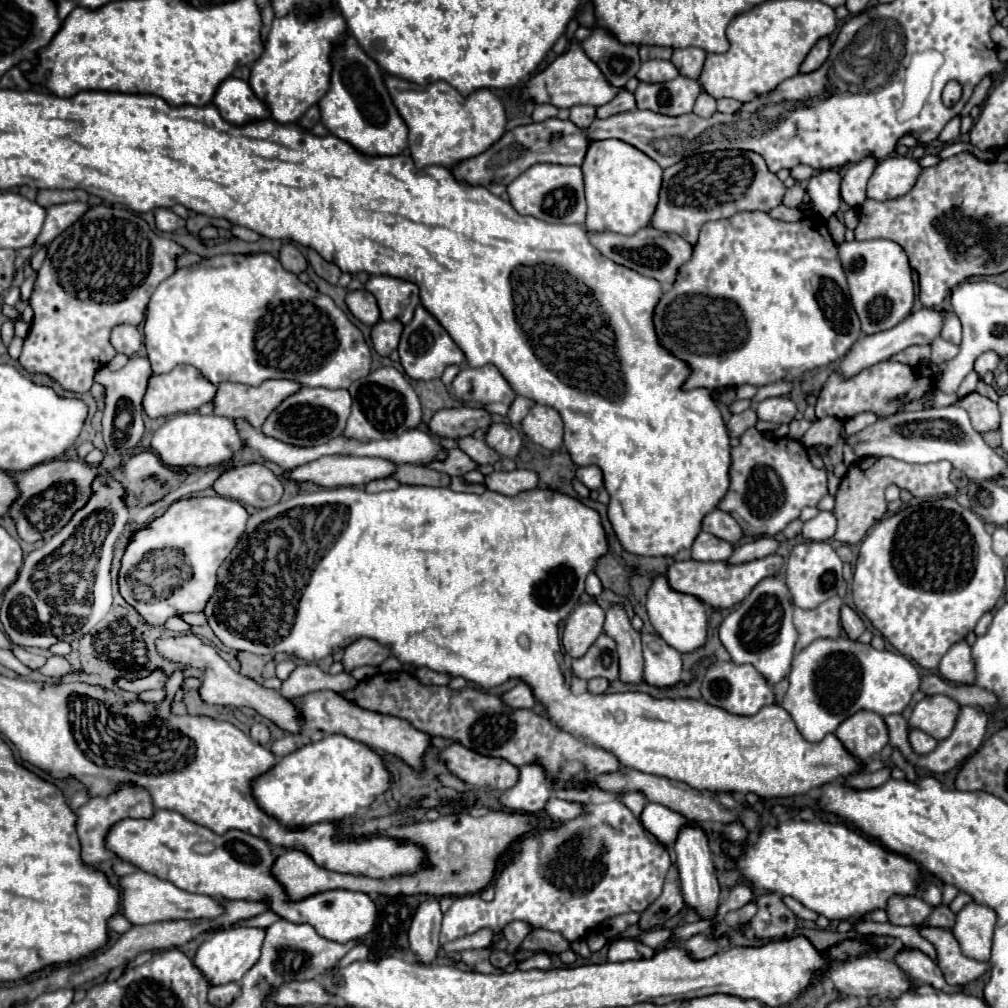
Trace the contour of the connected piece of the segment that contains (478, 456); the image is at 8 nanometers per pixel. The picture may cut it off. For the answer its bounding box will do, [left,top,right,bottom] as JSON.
[458,436,502,464]

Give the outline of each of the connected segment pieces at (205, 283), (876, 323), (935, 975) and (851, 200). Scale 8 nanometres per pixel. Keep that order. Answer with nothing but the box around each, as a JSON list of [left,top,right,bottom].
[[144,254,370,388],[838,240,914,334],[896,950,962,992],[840,158,876,210]]

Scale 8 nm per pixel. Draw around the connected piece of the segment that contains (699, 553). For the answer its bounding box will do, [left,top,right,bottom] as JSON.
[692,532,734,562]

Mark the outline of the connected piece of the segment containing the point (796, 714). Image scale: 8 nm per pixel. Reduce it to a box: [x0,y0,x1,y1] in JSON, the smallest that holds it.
[780,636,920,742]

